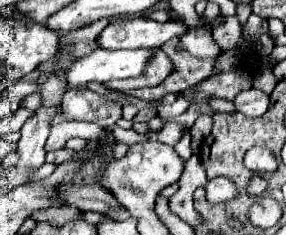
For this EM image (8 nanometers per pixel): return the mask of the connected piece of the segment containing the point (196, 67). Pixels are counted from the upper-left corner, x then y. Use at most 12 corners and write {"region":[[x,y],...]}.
{"region":[[177,39],[161,47],[175,65],[171,77],[151,89],[129,91],[139,99],[183,93],[211,75],[215,59],[201,61],[177,49]]}

